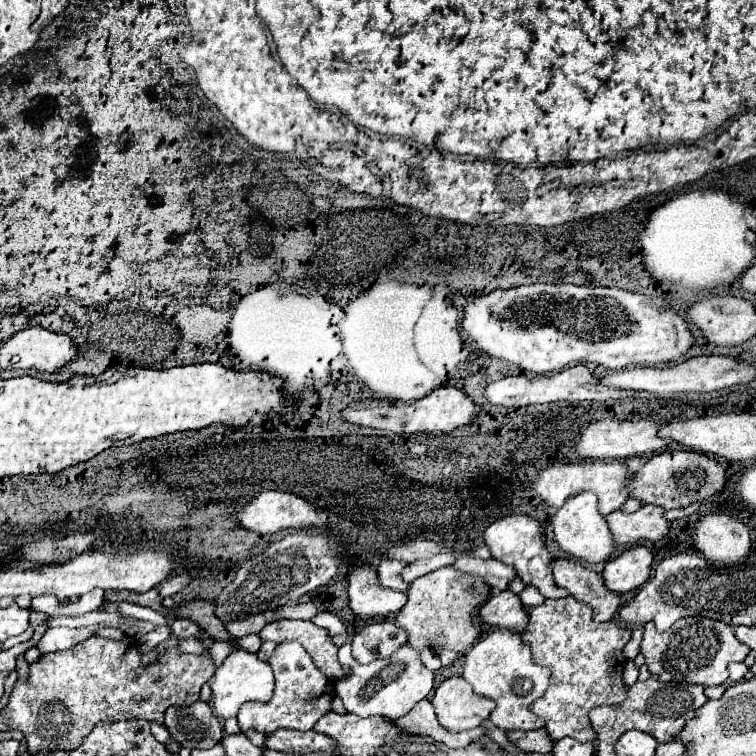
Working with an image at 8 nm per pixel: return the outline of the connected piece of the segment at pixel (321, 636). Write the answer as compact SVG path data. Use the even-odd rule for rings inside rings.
M273 621L263 627L259 633L263 641L273 641L273 643L285 643L285 641L297 641L301 643L307 653L311 655L315 667L327 675L327 677L339 677L343 675L343 669L337 661L337 649L327 641L329 633L311 621Z

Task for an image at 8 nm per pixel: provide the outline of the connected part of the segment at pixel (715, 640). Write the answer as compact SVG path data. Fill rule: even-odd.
M685 617L675 621L667 631L659 633L655 625L645 625L645 637L641 643L641 653L645 655L645 665L653 675L663 675L679 683L699 683L705 687L723 685L729 679L727 665L733 661L743 661L751 649L737 641L733 627L723 621L707 617Z

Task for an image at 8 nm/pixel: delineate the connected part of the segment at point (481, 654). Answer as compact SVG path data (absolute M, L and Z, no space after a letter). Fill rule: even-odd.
M497 629L479 641L467 655L463 677L473 685L477 695L489 697L497 703L495 711L491 713L491 723L503 731L533 731L545 725L535 713L529 711L529 705L545 693L549 685L549 671L531 661L529 645L521 641L519 633L511 633L509 629Z

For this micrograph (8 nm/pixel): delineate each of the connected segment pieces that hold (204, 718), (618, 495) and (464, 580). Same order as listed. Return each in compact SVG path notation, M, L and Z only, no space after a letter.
M203 701L191 705L191 709L167 709L165 727L187 749L211 749L223 737L219 719Z
M589 461L589 463L563 463L563 465L551 465L545 467L535 483L533 483L533 491L537 497L543 499L543 503L555 511L559 509L569 497L581 493L581 491L593 491L599 497L599 511L603 515L609 515L617 509L621 509L621 505L629 499L627 487L625 487L625 479L627 479L627 467L621 461Z
M441 567L411 583L407 591L409 599L397 613L395 625L407 631L407 643L417 651L431 647L439 649L439 645L443 645L447 649L463 653L475 643L479 635L475 617L479 615L479 609L485 605L485 601L491 597L491 591L491 585L485 583L479 575L463 573L453 567Z

